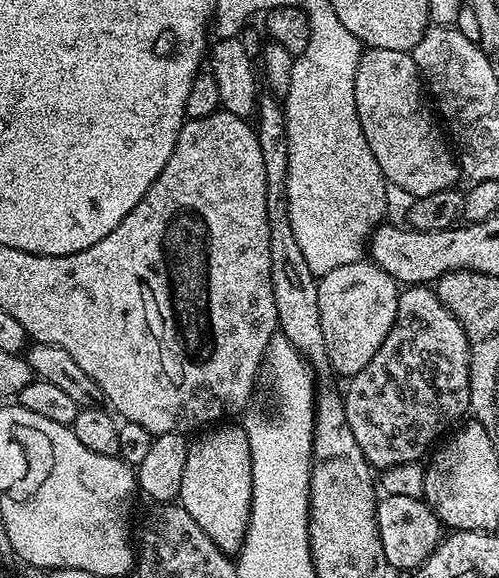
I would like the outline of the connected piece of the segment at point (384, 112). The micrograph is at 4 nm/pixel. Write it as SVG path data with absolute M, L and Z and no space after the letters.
M388 48L367 49L363 53L356 72L356 112L360 116L360 128L364 128L364 140L368 140L368 148L372 148L372 156L376 156L376 164L380 164L380 172L384 172L391 187L399 186L404 193L410 194L411 199L415 199L432 192L449 190L457 183L454 181L460 178L460 167L455 151L435 111L428 105L424 83L414 63L413 53Z

